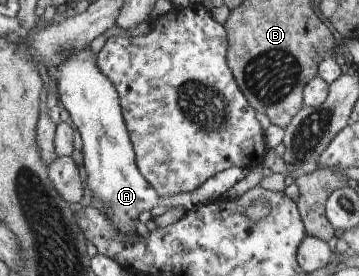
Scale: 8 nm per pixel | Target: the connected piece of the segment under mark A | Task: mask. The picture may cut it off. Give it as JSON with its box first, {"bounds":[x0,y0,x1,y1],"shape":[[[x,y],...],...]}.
{"bounds":[52,47,250,235],"shape":[[[86,47],[80,52],[76,52],[62,66],[56,68],[52,75],[57,80],[56,96],[58,102],[69,112],[73,125],[78,128],[83,140],[84,170],[88,175],[86,178],[88,187],[93,197],[98,201],[98,208],[104,211],[107,217],[117,226],[117,229],[123,233],[136,235],[134,220],[139,218],[142,211],[151,210],[154,206],[164,205],[171,208],[180,205],[189,210],[196,205],[205,205],[216,200],[214,196],[216,193],[220,194],[221,198],[225,197],[226,192],[250,172],[250,168],[232,166],[232,168],[222,170],[222,174],[210,176],[204,185],[191,193],[162,197],[154,190],[153,185],[145,178],[145,175],[141,173],[140,168],[137,166],[137,155],[133,149],[132,139],[129,137],[128,127],[125,125],[120,94],[110,78],[99,69],[97,55],[94,54],[94,51],[90,47]]]}

